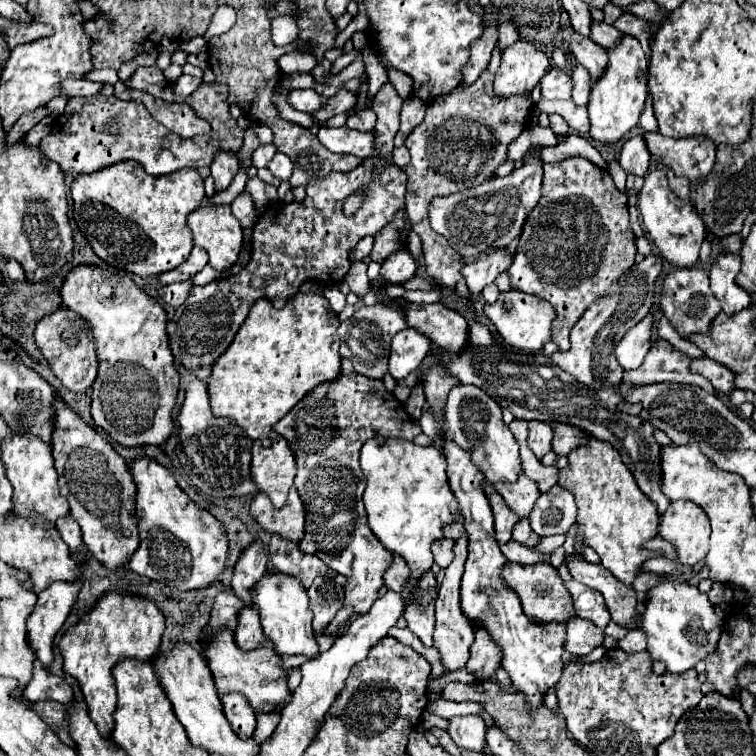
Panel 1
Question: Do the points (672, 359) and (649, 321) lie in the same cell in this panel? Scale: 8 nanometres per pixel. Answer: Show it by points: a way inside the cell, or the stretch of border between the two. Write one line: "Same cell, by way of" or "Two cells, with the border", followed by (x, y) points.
Two cells, with the border (624, 370), (638, 369), (643, 364), (644, 358), (647, 356), (649, 349), (651, 349), (652, 342), (654, 342), (655, 340)

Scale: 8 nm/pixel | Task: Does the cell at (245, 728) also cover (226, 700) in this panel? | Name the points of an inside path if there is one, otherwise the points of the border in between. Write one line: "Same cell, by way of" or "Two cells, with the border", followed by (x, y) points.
Same cell, by way of (239, 701)

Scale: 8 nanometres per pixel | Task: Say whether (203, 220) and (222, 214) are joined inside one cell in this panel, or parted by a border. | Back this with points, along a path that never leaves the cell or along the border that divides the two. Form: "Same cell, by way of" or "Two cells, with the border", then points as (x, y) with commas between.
Same cell, by way of (217, 227)

